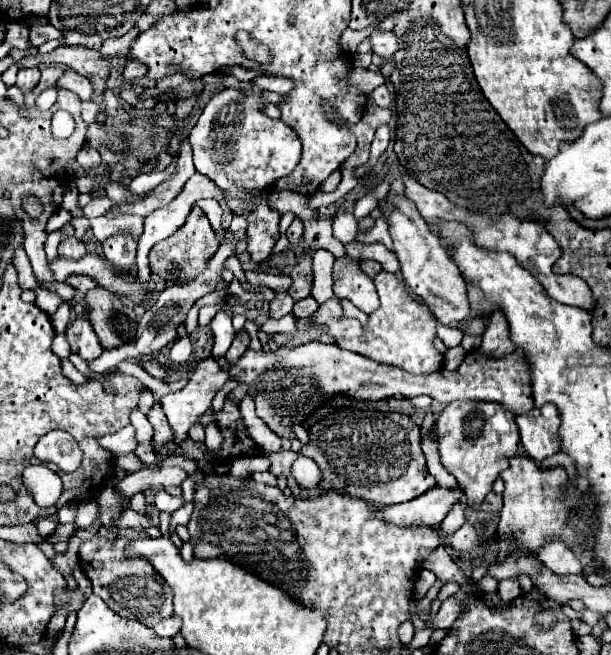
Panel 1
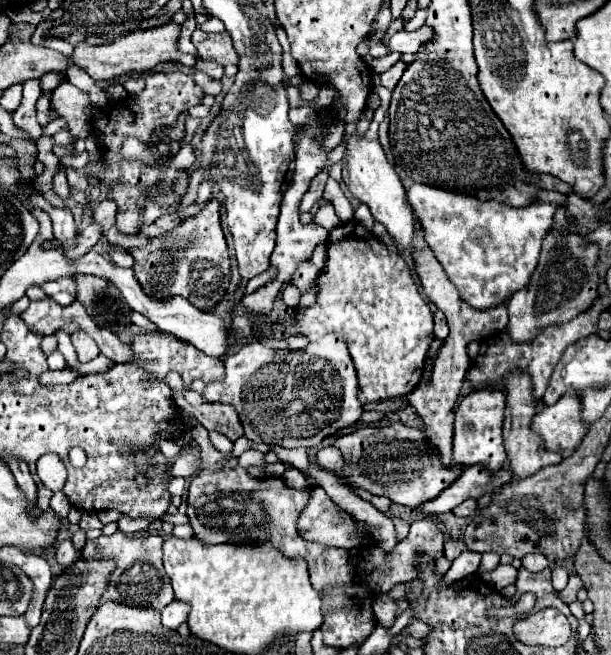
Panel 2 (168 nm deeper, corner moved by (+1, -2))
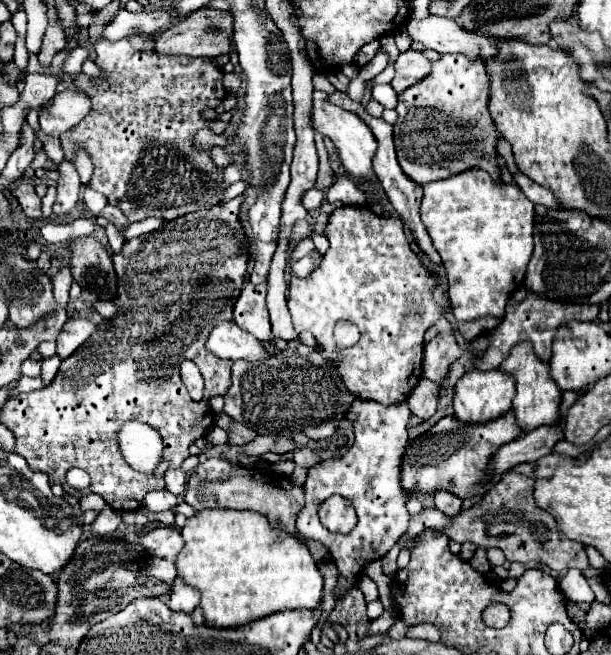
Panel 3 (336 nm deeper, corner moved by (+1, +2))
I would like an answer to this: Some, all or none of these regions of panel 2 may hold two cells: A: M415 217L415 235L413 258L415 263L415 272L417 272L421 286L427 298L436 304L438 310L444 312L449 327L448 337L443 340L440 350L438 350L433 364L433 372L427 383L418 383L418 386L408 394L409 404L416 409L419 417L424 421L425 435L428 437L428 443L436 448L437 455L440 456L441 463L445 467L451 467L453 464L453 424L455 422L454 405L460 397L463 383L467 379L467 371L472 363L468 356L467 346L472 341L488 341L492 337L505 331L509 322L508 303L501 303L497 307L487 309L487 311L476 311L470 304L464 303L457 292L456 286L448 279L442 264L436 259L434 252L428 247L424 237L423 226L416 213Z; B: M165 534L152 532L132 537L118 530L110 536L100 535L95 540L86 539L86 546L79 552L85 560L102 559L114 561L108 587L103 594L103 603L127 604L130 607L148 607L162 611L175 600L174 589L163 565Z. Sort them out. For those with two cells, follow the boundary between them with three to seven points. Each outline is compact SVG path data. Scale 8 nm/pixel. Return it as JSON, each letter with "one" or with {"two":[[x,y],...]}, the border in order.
{"A":"one","B":"one"}

